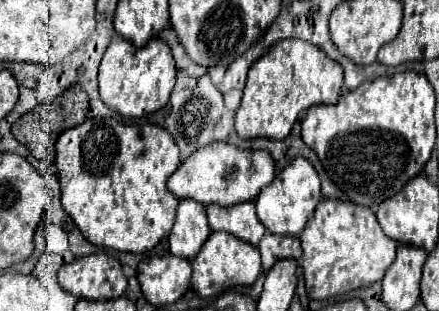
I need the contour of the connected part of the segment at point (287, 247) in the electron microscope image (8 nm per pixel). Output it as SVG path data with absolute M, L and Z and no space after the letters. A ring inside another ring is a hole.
M265 233L257 245L263 259L263 271L267 273L279 259L301 259L299 237L285 237L275 233Z

